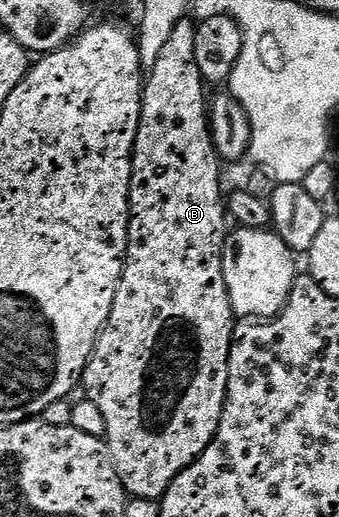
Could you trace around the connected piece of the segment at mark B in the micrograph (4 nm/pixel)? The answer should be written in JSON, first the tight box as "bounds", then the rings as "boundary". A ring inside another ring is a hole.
{"bounds":[82,22,234,500],"boundary":[[[173,22],[170,38],[162,53],[158,53],[158,61],[147,68],[146,78],[140,93],[140,124],[132,150],[132,180],[130,181],[130,197],[128,206],[128,253],[124,257],[124,272],[118,285],[118,293],[114,293],[114,305],[110,309],[110,317],[100,330],[96,348],[88,358],[84,370],[82,389],[88,399],[98,405],[102,417],[106,421],[104,439],[108,444],[112,460],[116,466],[118,477],[122,481],[125,492],[132,499],[161,500],[170,489],[174,477],[182,473],[210,445],[210,441],[218,433],[218,425],[222,421],[222,409],[228,392],[228,366],[230,365],[230,349],[232,348],[232,328],[234,316],[230,297],[224,280],[222,257],[224,256],[224,240],[230,223],[226,218],[226,199],[220,196],[220,167],[222,160],[216,153],[210,126],[210,103],[204,100],[206,81],[202,77],[202,69],[198,69],[198,61],[194,57],[194,37],[197,24]]]}

